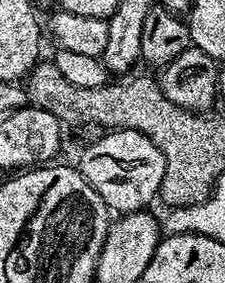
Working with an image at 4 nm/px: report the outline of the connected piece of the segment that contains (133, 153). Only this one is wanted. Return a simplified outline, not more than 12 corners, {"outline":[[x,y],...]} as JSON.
{"outline":[[139,130],[106,131],[81,177],[114,213],[158,199],[163,154]]}

